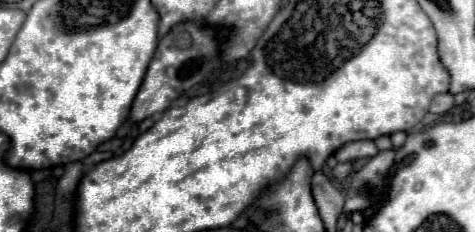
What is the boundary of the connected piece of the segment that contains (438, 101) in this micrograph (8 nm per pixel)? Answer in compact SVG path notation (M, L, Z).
M446 92L446 94L438 94L438 96L432 100L430 112L434 112L434 114L446 114L446 112L450 112L454 106L456 106L456 104L454 104L454 96L452 96L450 92Z

